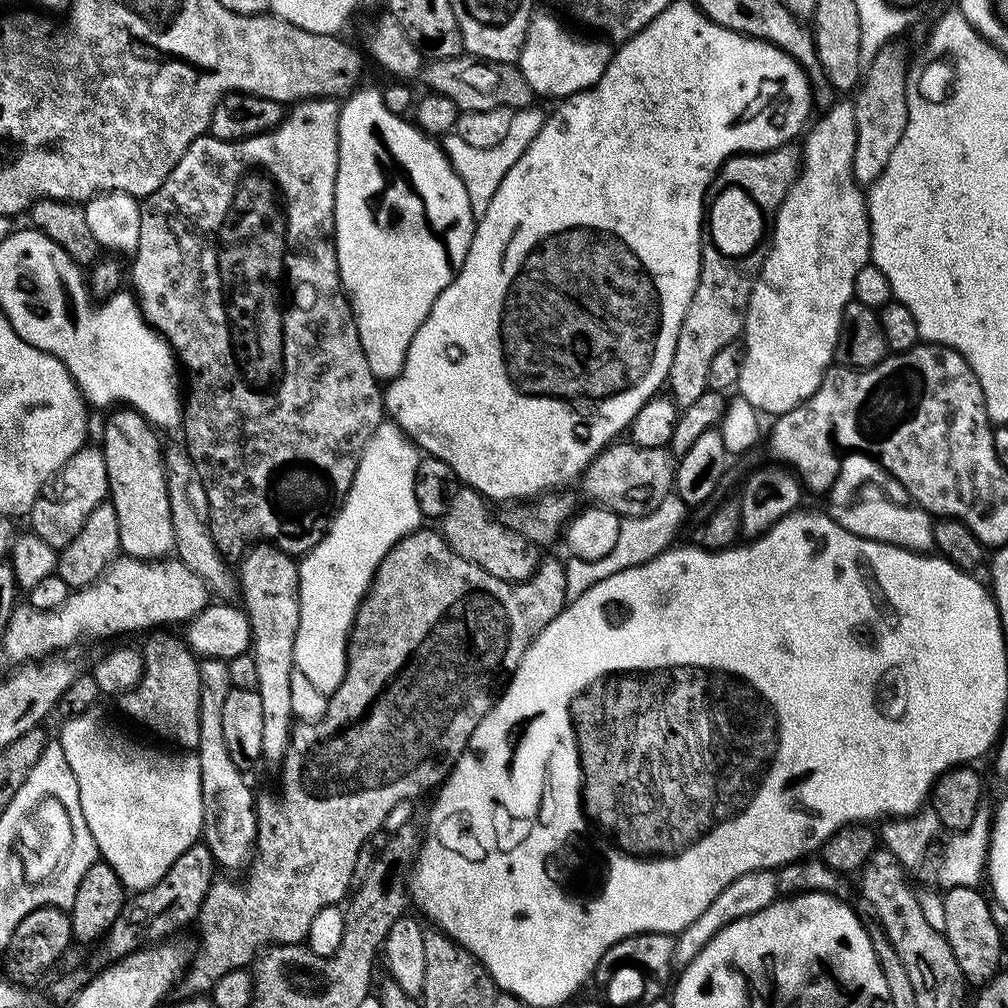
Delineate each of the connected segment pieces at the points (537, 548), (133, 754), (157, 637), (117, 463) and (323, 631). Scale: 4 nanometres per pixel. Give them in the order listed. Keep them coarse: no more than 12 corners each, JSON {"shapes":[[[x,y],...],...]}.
{"shapes":[[[462,486],[439,521],[466,562],[511,584],[530,579],[541,545],[488,520],[489,501]],[[93,710],[58,743],[99,859],[129,893],[201,839],[198,762],[119,744]],[[172,630],[145,644],[119,697],[144,728],[198,746],[200,660]],[[129,406],[102,451],[120,551],[173,551],[157,429]],[[374,430],[299,561],[295,671],[330,694],[382,558],[421,527],[422,459]]]}

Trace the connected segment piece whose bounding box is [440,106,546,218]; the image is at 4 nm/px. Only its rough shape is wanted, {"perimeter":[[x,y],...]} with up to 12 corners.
{"perimeter":[[515,109],[506,138],[474,147],[455,132],[441,148],[486,214],[506,171],[542,130],[546,112]]}

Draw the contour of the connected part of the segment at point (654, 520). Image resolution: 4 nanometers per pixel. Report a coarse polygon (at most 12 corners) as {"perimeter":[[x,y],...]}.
{"perimeter":[[682,498],[623,517],[606,558],[565,559],[566,598],[673,547]]}

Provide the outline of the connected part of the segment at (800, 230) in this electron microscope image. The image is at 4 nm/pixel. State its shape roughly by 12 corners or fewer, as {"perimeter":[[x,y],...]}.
{"perimeter":[[855,107],[803,137],[744,315],[736,388],[818,390],[872,254]]}

